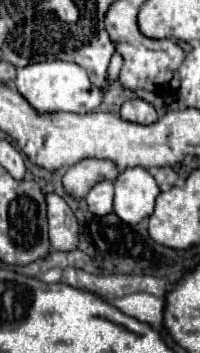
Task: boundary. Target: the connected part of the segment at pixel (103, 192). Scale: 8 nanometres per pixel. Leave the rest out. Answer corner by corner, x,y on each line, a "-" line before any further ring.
98,183
86,195
88,209
98,217
112,213
112,199
114,199
114,185
112,183

